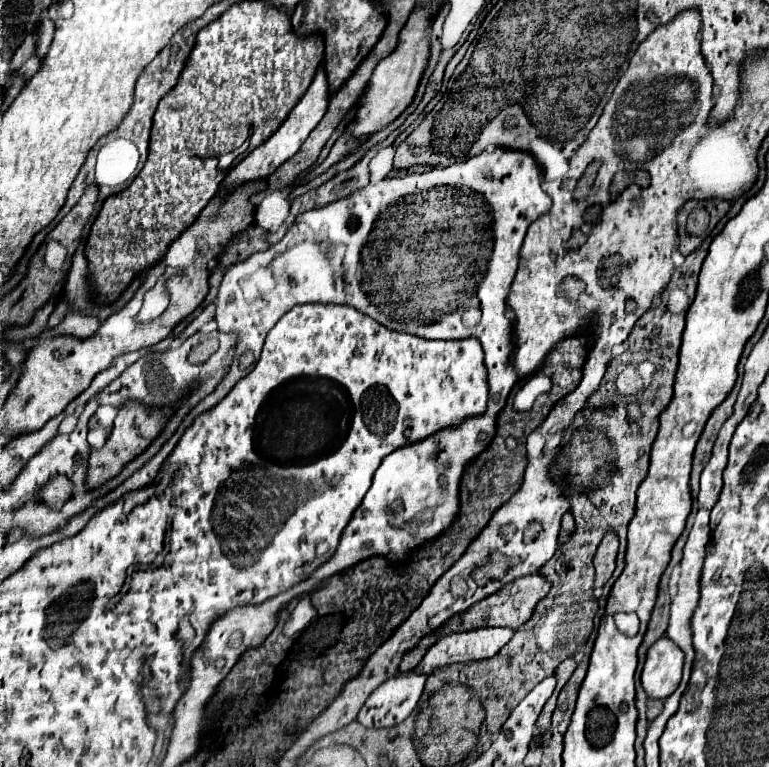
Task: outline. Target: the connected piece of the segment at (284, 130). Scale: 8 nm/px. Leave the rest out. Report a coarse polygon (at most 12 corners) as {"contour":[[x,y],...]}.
{"contour":[[324,66],[282,126],[222,186],[268,178],[326,114]]}

